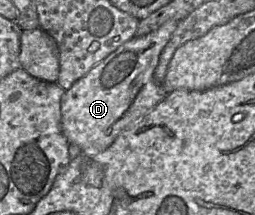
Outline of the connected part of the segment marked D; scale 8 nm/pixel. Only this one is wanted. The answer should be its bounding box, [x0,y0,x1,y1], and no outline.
[61,20,178,153]

